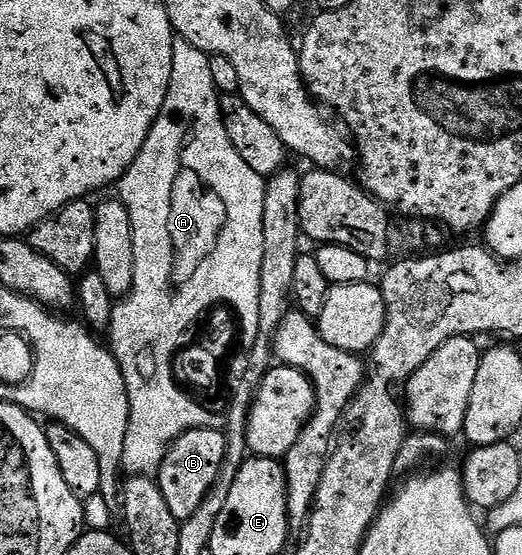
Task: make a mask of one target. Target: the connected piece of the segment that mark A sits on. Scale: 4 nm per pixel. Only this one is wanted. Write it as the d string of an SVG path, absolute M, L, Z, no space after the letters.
M179 38L173 39L172 73L170 74L170 86L166 94L166 102L162 106L162 110L158 114L158 118L154 122L154 126L138 154L138 158L134 158L134 162L128 167L126 174L118 182L118 189L120 188L118 198L126 206L134 236L134 282L132 283L132 289L128 291L128 295L117 299L113 303L112 321L109 324L106 336L107 339L112 339L110 351L120 364L122 378L126 386L126 394L128 395L128 405L130 406L126 444L123 450L120 451L119 465L128 476L155 477L160 471L160 463L164 461L164 455L168 452L168 447L171 446L172 441L189 432L191 428L221 427L221 413L219 416L218 413L211 412L200 401L204 396L205 389L203 387L200 387L201 389L192 388L195 384L198 384L197 377L178 374L174 365L168 364L168 356L172 356L172 352L180 352L182 346L197 343L198 338L194 334L194 330L190 330L192 320L196 320L196 316L200 316L200 312L211 313L215 309L215 304L225 304L232 311L233 318L236 319L236 328L232 324L228 324L224 328L223 323L217 322L214 327L207 328L204 331L203 339L205 341L217 340L219 347L225 348L236 336L241 340L242 347L247 350L252 348L256 339L260 337L258 302L260 301L260 271L262 270L262 210L264 209L264 186L266 180L265 177L254 174L254 170L250 170L250 166L246 166L246 162L242 162L242 154L238 154L238 150L234 150L234 146L226 134L226 128L222 126L220 96L214 86L214 80L210 78L208 57L208 53L198 50L198 46L190 46L190 42Z

